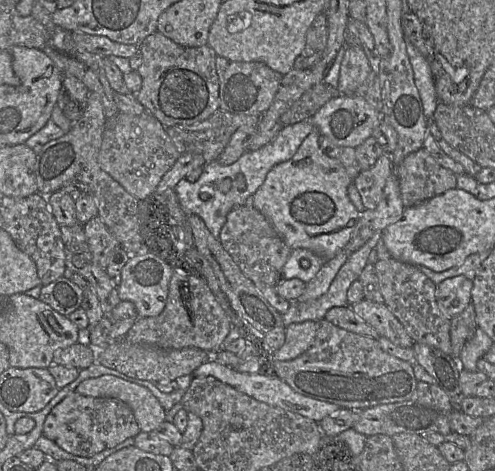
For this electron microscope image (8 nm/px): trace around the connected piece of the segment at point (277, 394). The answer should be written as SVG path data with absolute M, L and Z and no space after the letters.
M210 358L201 364L192 374L192 378L214 377L217 380L232 386L236 390L268 405L281 408L285 411L299 414L316 422L326 417L337 417L342 413L337 405L322 402L304 396L292 389L286 382L276 375L265 375L265 373L239 372L236 369L220 364L214 358Z

